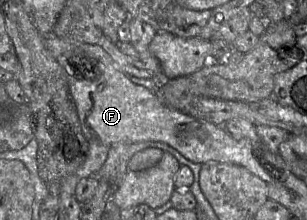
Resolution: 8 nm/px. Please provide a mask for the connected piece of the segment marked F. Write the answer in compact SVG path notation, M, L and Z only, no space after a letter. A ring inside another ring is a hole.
M55 35L45 36L45 45L58 63L66 72L69 90L77 108L83 132L88 140L99 140L107 146L117 143L135 143L142 141L161 141L178 150L186 159L196 164L203 164L208 161L218 161L240 165L248 169L266 183L274 182L272 170L264 167L257 156L257 147L262 144L255 144L247 139L235 139L224 126L198 119L187 112L174 109L167 105L157 90L150 90L145 86L134 83L130 76L117 68L111 56L99 44L89 44L73 39L65 39ZM77 51L77 61L72 61L72 53ZM82 55L93 55L100 63L100 72L89 71L88 68L80 68L77 65Z

